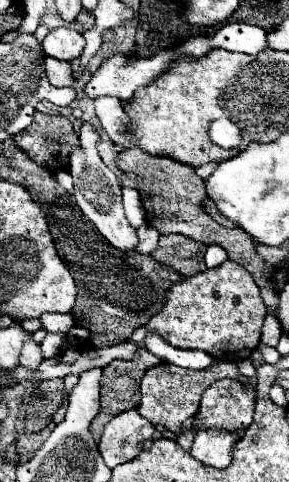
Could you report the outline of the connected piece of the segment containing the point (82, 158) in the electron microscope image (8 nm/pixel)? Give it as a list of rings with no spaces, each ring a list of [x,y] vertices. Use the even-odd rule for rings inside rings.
[[[84,123],[84,131],[80,131],[80,149],[76,149],[70,159],[70,175],[74,177],[74,197],[78,201],[80,211],[96,225],[100,235],[104,235],[110,245],[120,251],[134,251],[138,245],[138,237],[136,229],[130,227],[130,223],[126,221],[122,209],[122,189],[116,181],[116,175],[98,157],[96,143],[98,131],[92,125]]]

